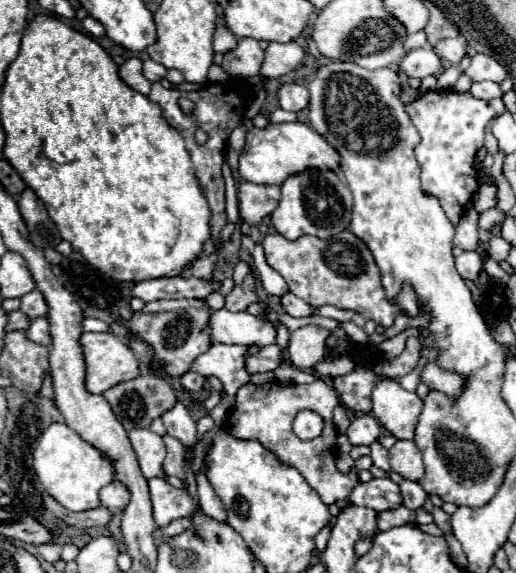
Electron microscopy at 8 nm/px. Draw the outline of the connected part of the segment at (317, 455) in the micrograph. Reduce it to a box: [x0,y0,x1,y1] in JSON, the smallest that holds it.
[226,379,360,505]

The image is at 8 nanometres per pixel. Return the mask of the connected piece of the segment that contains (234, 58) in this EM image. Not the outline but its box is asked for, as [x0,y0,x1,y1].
[220,39,264,77]

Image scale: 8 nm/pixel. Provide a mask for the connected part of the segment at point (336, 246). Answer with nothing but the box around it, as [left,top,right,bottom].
[262,231,418,327]

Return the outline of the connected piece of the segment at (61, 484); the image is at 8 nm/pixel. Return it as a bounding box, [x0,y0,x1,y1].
[32,423,112,511]

